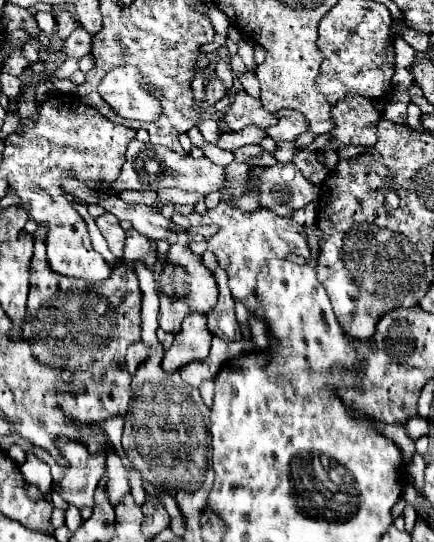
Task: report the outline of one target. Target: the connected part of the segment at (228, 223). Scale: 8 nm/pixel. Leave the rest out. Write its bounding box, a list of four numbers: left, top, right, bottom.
[173,202,311,316]

